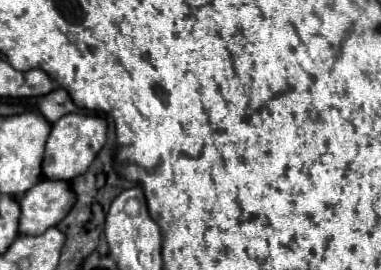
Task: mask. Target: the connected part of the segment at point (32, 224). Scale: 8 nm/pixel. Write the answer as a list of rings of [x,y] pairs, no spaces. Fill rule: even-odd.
[[[40,179],[38,185],[28,189],[20,199],[20,233],[38,235],[48,227],[58,225],[74,207],[76,193],[68,181]]]

